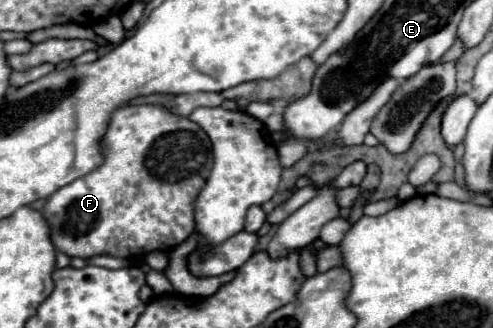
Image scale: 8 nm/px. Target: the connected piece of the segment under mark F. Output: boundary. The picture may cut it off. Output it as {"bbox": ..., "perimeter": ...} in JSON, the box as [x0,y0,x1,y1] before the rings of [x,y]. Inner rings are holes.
{"bbox":[41,105,213,259],"perimeter":[[[125,105],[113,111],[99,145],[103,163],[95,171],[49,195],[45,207],[41,209],[41,215],[49,225],[53,247],[69,257],[81,259],[89,259],[93,255],[133,259],[139,255],[139,243],[141,253],[167,253],[183,243],[195,229],[193,201],[199,195],[203,181],[207,181],[213,165],[211,141],[203,129],[187,117],[179,117],[161,105]]]}

